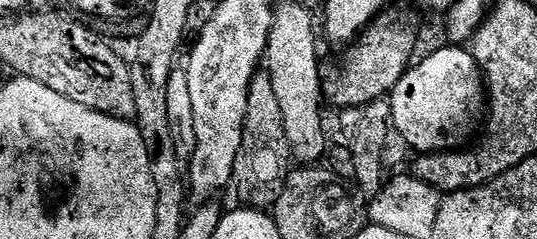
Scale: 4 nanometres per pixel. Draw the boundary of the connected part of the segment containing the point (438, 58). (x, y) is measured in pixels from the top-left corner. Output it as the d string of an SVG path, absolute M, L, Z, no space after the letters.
M463 46L446 47L429 53L423 61L420 59L412 63L401 82L397 82L397 86L389 94L393 128L400 131L409 148L419 154L462 149L468 143L466 140L471 135L476 135L485 116L485 81L474 54Z

